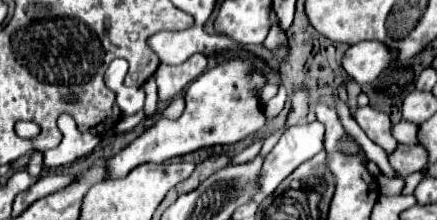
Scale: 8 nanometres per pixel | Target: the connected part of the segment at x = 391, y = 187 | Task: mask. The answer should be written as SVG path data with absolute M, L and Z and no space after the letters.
M383 175L377 177L379 183L381 183L381 193L383 195L399 195L401 193L401 187L403 187L403 179L385 179Z

